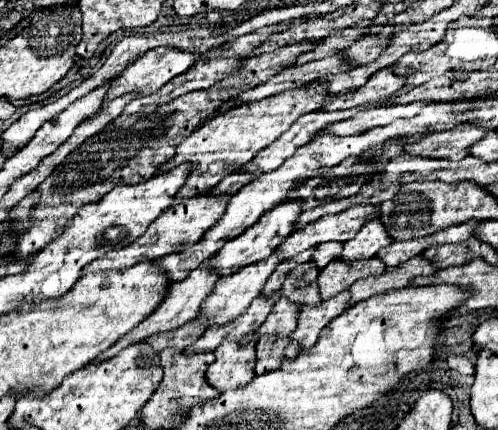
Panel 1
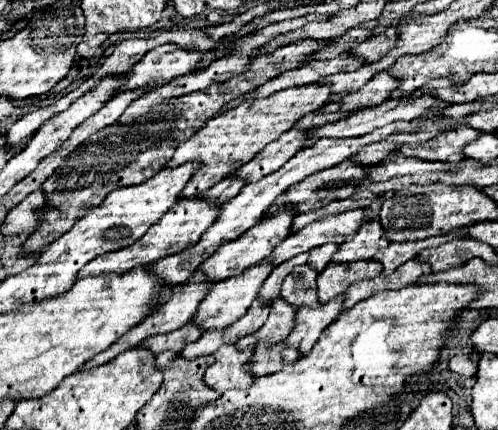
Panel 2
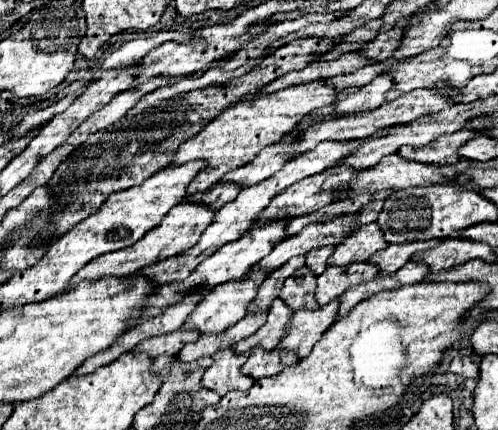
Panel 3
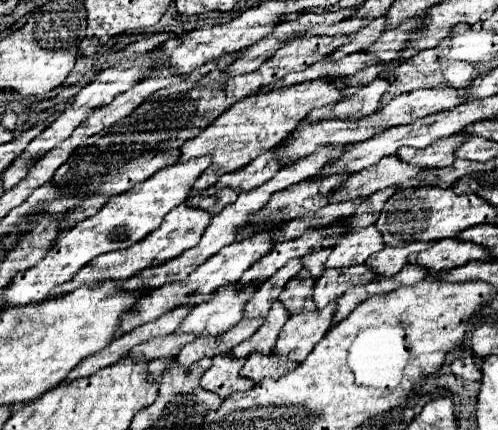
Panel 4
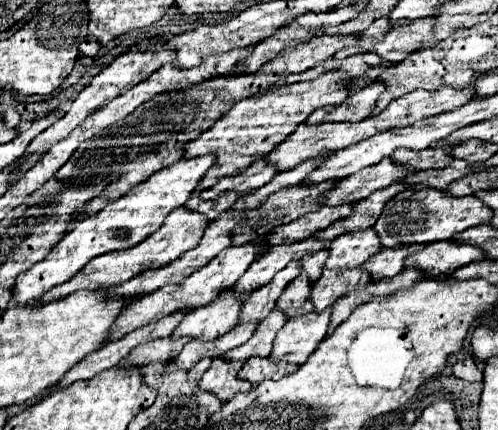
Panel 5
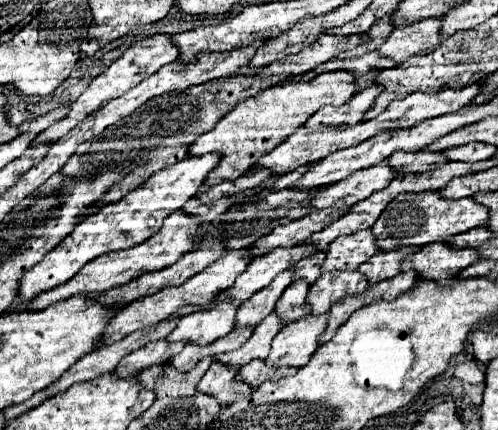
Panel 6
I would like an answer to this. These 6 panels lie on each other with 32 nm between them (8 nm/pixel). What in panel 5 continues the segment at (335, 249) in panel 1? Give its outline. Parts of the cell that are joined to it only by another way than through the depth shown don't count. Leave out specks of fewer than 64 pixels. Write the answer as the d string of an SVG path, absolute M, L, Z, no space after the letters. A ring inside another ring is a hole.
M320 250L316 254L310 254L310 256L304 256L302 260L298 260L302 272L308 276L310 282L314 282L318 276L322 276L322 266L326 262L326 256L328 256L328 250Z

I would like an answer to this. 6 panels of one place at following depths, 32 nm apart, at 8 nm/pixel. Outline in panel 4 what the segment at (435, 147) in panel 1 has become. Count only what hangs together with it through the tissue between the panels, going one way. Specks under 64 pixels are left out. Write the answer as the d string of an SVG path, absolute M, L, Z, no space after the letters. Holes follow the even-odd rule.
M446 136L436 140L424 150L416 148L400 148L396 156L400 160L408 160L408 164L416 164L420 168L444 168L454 162L454 150L466 140L466 136Z

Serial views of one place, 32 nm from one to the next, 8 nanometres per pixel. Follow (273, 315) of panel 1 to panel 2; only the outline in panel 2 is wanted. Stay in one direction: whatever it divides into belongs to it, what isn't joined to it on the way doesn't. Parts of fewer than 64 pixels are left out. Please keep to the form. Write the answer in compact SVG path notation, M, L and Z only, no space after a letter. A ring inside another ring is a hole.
M276 298L270 306L270 316L266 320L266 324L252 336L246 336L242 338L236 348L238 350L244 350L260 340L266 342L266 346L274 346L278 342L282 342L290 332L292 332L292 326L294 326L294 314L296 314L296 308L290 306L288 302L284 302L282 298Z

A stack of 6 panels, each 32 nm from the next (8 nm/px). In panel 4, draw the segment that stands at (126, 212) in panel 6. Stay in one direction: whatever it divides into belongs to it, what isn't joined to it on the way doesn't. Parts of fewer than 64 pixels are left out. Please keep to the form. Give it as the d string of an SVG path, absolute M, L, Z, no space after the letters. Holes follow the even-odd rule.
M202 156L196 160L188 160L188 162L176 162L172 166L162 168L160 172L156 172L154 176L150 176L148 180L140 182L140 190L128 190L124 194L112 196L108 200L108 204L94 216L78 222L76 226L72 226L70 230L66 230L56 244L50 248L50 252L46 254L46 258L42 258L36 266L32 266L26 272L20 272L12 284L8 288L4 288L4 298L6 298L6 306L26 306L26 304L38 304L42 302L56 286L68 282L84 264L88 264L92 258L112 252L112 250L124 250L130 248L132 244L140 242L142 238L146 238L150 232L154 232L164 216L186 202L192 184L198 180L198 176L202 176L206 172L206 168L210 166L210 158Z

